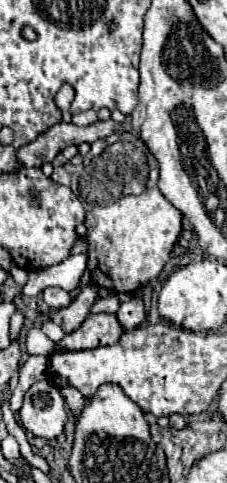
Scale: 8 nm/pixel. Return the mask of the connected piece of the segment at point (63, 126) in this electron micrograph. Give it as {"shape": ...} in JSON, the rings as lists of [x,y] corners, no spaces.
{"shape":[[[112,119],[96,121],[88,127],[78,127],[74,123],[56,123],[46,133],[42,133],[32,145],[20,149],[20,163],[24,167],[42,167],[42,163],[52,163],[54,157],[66,145],[80,145],[80,143],[94,143],[98,139],[106,139],[118,131],[118,123]]]}

